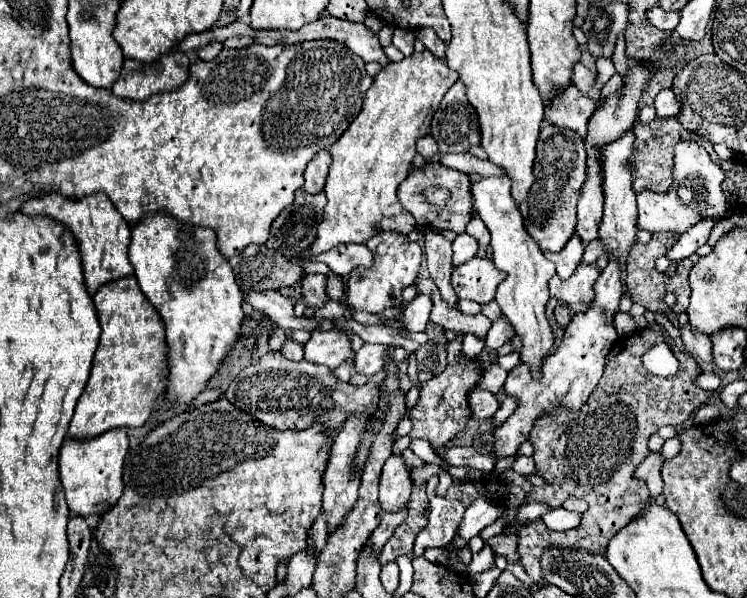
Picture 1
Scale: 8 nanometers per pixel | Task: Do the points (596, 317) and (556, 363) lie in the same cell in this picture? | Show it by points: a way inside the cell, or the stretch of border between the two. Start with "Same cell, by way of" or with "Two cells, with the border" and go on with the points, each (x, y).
Same cell, by way of (576, 342)

